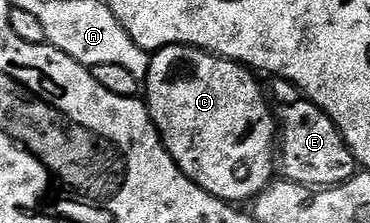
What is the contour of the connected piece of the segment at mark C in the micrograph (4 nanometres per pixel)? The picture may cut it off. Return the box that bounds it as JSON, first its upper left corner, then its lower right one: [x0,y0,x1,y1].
[145,44,277,202]

